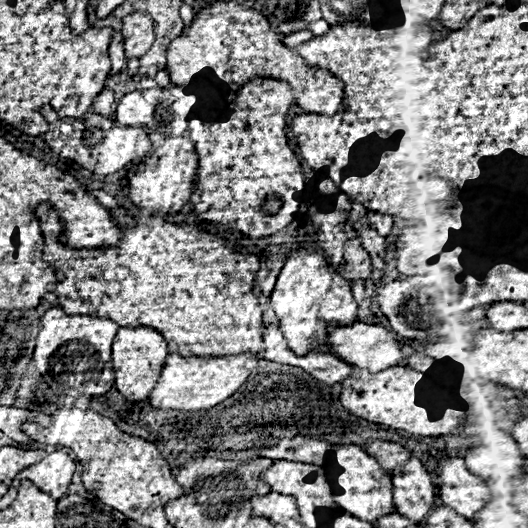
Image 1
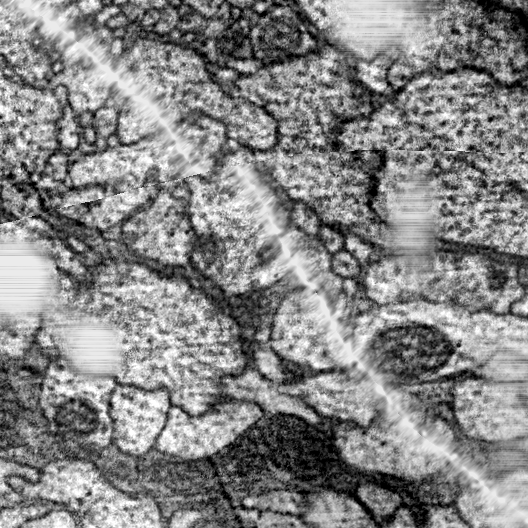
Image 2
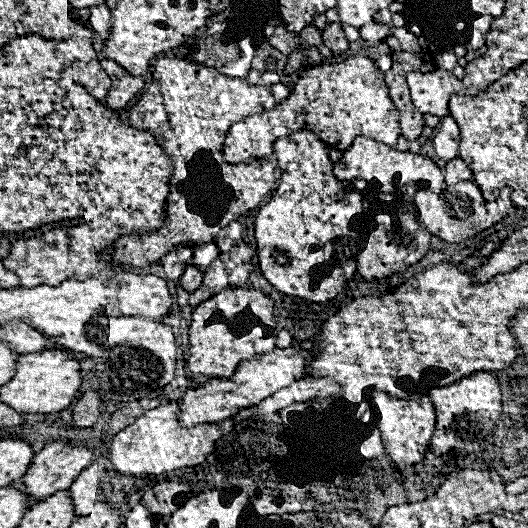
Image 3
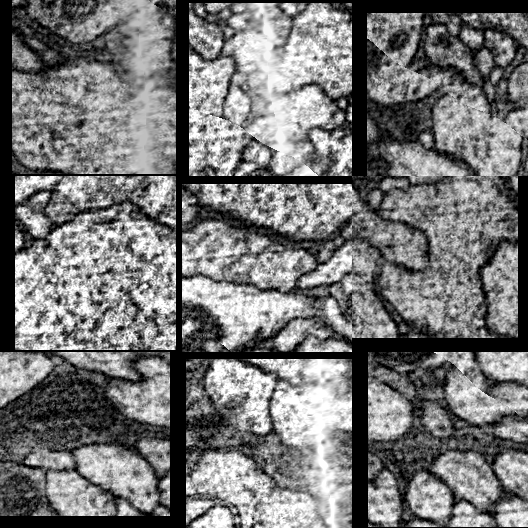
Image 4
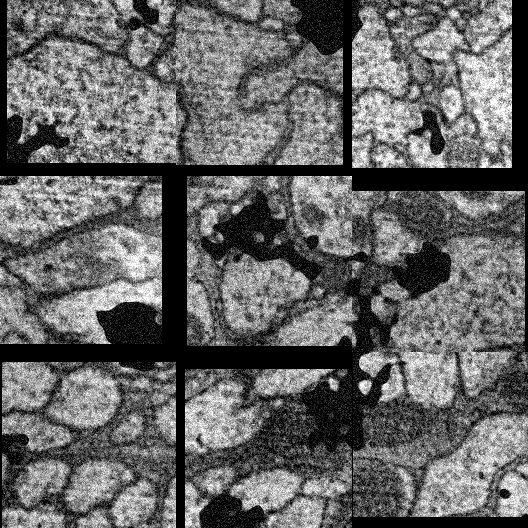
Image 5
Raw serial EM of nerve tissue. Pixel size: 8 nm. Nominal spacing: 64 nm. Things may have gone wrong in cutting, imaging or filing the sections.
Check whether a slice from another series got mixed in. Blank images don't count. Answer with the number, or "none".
none

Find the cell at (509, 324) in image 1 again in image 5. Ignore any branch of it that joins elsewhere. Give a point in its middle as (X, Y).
(10, 315)

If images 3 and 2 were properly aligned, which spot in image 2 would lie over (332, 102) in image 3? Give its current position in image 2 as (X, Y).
(166, 84)

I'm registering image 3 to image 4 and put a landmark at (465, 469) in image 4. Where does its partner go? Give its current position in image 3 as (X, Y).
(63, 457)

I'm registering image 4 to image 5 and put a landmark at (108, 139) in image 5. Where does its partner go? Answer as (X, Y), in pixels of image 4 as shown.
(69, 308)

